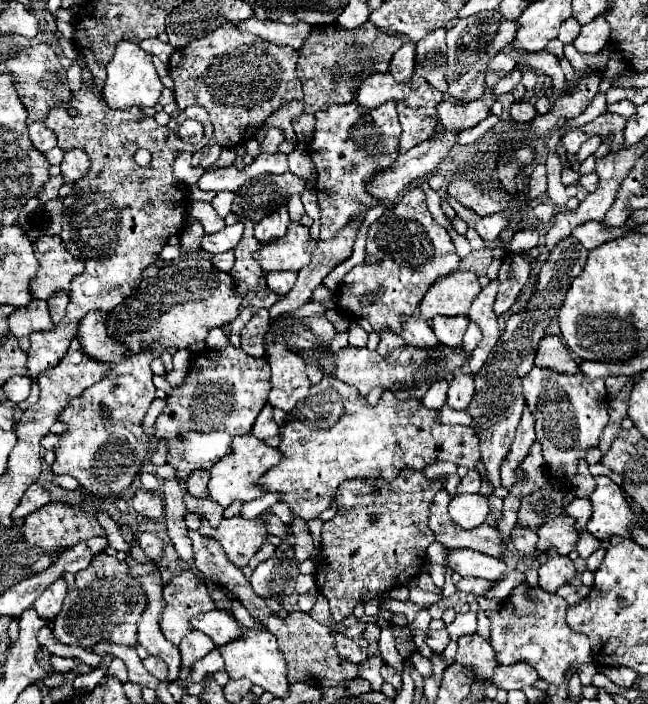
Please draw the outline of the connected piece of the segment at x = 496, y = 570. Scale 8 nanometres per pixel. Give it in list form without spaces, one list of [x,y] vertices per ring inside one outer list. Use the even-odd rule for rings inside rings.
[[[450,550],[448,566],[460,576],[478,576],[490,582],[498,582],[504,578],[506,564],[500,558],[490,558],[476,550]]]

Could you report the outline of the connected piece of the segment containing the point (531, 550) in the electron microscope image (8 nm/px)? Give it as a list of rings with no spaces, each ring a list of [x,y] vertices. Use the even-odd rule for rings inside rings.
[[[516,526],[510,534],[510,542],[524,556],[534,556],[536,554],[536,532],[532,532],[528,528]]]

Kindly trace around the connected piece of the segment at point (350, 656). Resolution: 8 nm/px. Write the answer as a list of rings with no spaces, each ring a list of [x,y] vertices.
[[[332,630],[332,638],[336,640],[336,650],[344,660],[354,662],[354,664],[366,662],[368,652],[366,652],[366,640],[364,638],[348,638],[348,636],[334,632],[334,630]]]

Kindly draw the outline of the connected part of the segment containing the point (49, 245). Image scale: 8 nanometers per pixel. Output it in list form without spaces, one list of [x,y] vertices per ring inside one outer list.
[[[44,236],[44,238],[36,240],[34,242],[34,254],[36,254],[38,262],[40,262],[40,272],[32,280],[32,294],[34,294],[34,298],[48,300],[56,292],[70,292],[72,278],[76,274],[84,272],[84,262],[86,260],[82,260],[80,256],[72,256],[68,252],[68,248],[62,244],[60,236]]]

